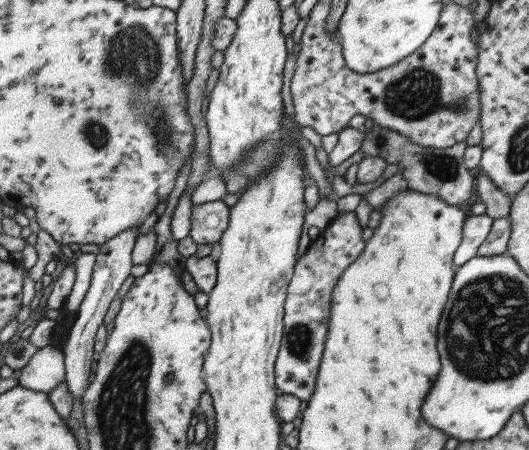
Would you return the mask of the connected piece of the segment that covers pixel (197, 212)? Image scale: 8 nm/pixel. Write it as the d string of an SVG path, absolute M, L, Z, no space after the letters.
M221 200L192 207L189 237L198 245L210 244L214 248L211 258L215 260L219 239L229 224L229 209L230 207Z

